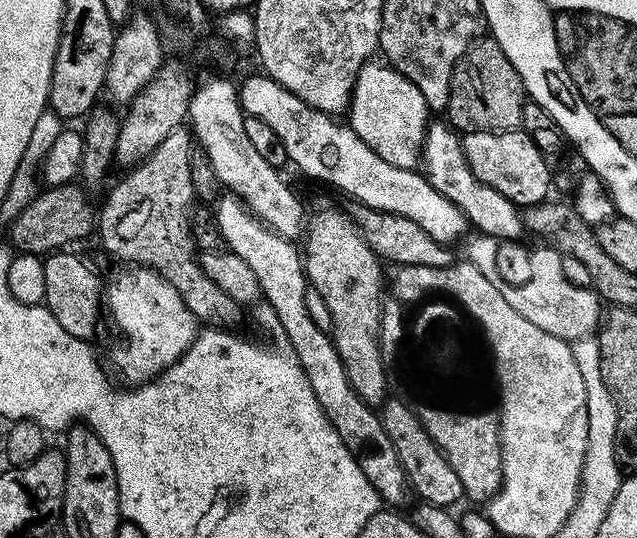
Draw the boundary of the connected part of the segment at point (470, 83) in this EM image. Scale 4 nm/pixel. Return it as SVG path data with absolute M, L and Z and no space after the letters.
M478 39L457 61L455 71L451 75L447 121L454 130L462 134L475 131L505 133L509 129L520 130L526 100L523 79L519 71L515 71L511 59L507 59L503 47L499 47L499 43L492 39Z

